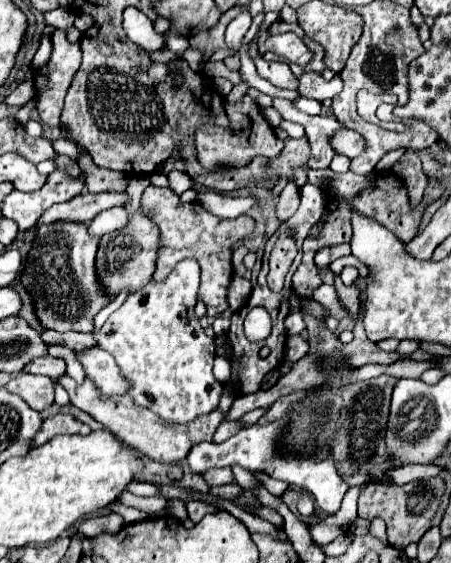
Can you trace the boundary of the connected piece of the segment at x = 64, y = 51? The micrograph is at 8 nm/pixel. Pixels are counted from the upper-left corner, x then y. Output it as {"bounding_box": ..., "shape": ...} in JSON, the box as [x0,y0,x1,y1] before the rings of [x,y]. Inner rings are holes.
{"bounding_box":[33,30,81,126],"shape":[[[55,30],[51,42],[51,60],[47,66],[33,72],[33,80],[37,88],[37,110],[41,122],[49,126],[61,126],[59,116],[63,110],[63,100],[73,74],[81,66],[81,48],[79,44],[69,44],[63,30]]]}

